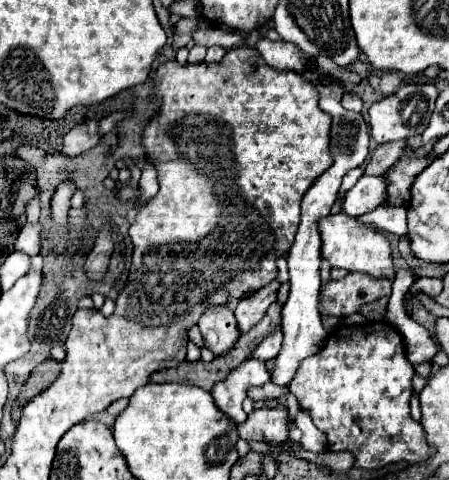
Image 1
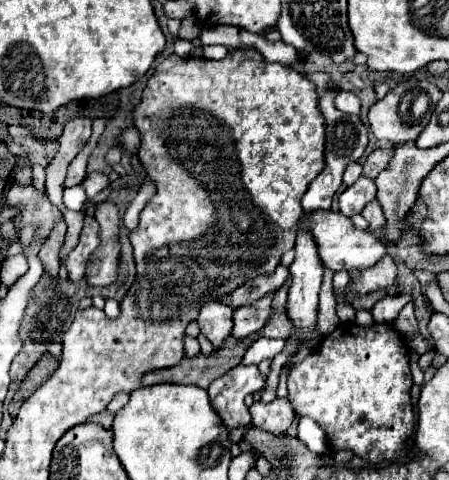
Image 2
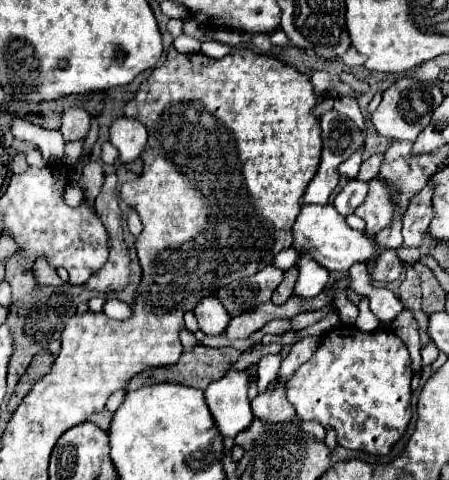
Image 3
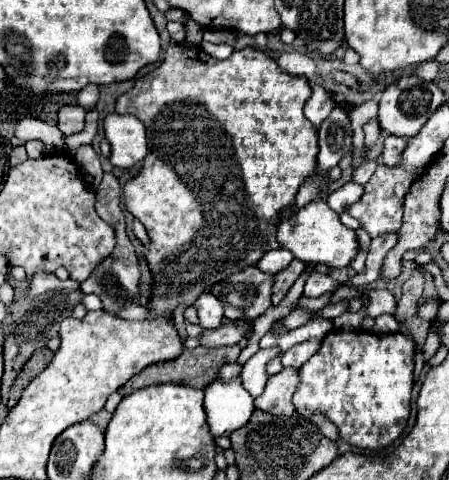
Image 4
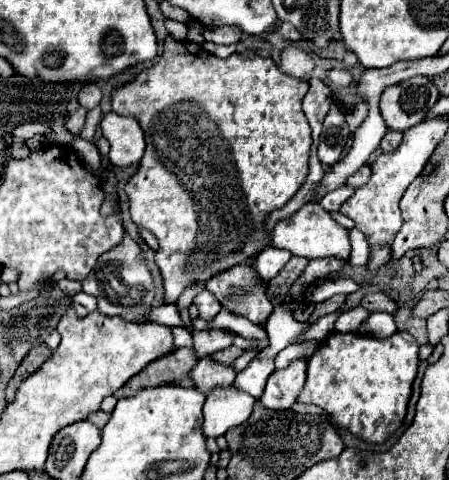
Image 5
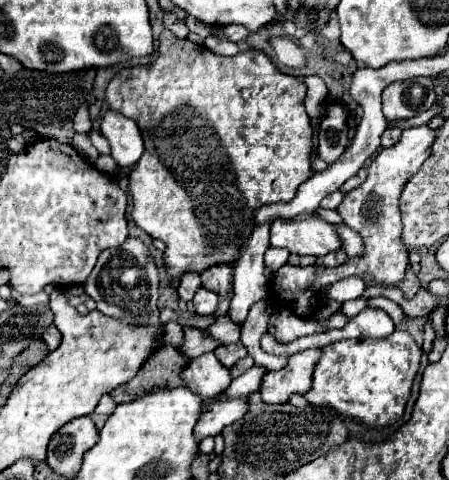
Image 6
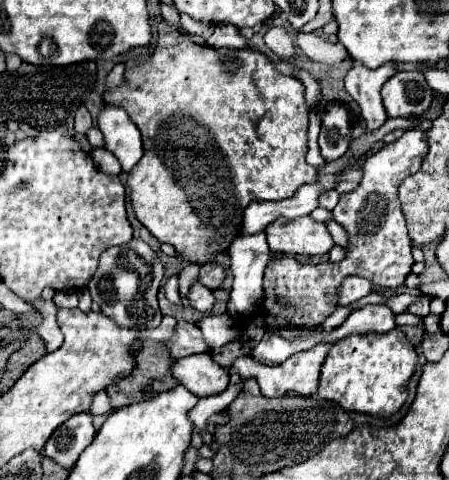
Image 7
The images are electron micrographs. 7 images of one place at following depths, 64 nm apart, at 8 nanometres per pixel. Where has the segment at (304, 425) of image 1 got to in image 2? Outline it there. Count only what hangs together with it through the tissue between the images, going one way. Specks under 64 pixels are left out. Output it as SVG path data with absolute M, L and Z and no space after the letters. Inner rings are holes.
M300 418L300 422L298 422L298 438L304 440L304 444L314 452L320 452L320 454L328 452L326 434L312 418Z

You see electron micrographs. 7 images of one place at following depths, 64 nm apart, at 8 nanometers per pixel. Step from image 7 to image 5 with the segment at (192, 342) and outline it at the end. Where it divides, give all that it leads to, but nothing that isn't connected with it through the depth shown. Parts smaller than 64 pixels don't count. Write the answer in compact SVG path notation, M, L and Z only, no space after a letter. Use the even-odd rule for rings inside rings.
M202 330L202 332L192 332L194 346L192 350L196 352L198 358L204 358L206 354L218 352L222 348L228 348L232 344L230 336L224 330Z

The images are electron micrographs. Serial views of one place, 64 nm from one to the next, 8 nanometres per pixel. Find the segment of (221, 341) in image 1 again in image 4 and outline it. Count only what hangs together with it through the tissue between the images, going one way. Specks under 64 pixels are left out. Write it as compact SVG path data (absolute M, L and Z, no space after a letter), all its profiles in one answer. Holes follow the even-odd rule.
M210 292L200 294L196 298L194 306L198 310L198 320L200 320L202 328L218 328L220 326L220 320L224 318L224 308L214 294L210 294Z

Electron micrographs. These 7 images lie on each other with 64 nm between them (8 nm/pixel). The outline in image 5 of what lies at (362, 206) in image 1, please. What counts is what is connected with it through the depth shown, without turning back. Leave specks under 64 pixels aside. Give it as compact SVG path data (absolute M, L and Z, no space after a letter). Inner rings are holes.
M348 186L338 188L336 192L328 192L328 196L320 198L320 206L328 212L336 212L340 208L340 204L352 196L352 192L354 192L354 188L348 188Z

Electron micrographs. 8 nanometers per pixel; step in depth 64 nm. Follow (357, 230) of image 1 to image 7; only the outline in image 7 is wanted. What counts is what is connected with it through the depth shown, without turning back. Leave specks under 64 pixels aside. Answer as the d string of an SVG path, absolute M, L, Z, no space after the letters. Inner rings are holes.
M302 216L300 220L276 218L266 228L266 238L270 252L278 254L326 254L334 240L322 222L312 220L310 216Z

